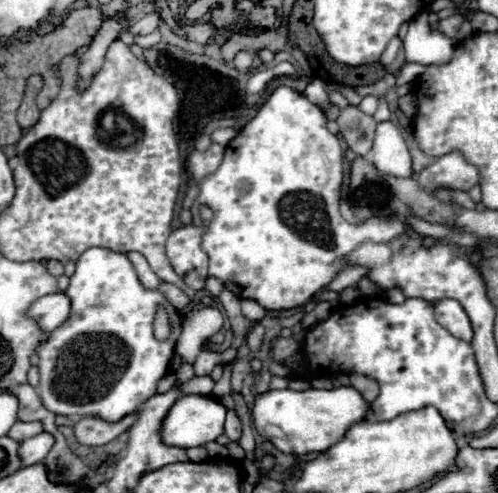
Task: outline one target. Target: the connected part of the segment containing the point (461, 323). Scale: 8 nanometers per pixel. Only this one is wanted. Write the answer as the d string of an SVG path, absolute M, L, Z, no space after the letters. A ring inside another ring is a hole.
M442 299L434 305L434 315L436 321L448 329L454 337L462 339L462 341L470 341L472 339L472 327L470 327L470 319L466 315L466 311L462 309L462 305L454 299Z

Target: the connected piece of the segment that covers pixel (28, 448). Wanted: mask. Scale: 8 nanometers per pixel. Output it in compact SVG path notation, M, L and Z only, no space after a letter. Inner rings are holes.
M44 431L22 441L18 447L18 455L22 455L22 465L26 467L26 465L40 463L48 455L52 445L54 445L54 437L50 433L44 433Z

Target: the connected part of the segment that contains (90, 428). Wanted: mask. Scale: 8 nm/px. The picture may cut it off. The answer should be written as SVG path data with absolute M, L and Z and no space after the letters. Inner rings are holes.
M136 413L126 415L122 421L116 421L116 423L108 423L104 419L94 419L94 417L80 417L74 425L74 435L82 445L104 445L116 439L120 433L128 431L134 419L136 419Z

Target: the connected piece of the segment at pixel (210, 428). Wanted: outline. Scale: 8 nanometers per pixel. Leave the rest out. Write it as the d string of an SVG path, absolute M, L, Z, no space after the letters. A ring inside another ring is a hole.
M184 395L176 399L176 403L166 413L166 419L162 421L162 443L182 449L200 447L224 433L224 419L226 407L220 401L204 395Z

